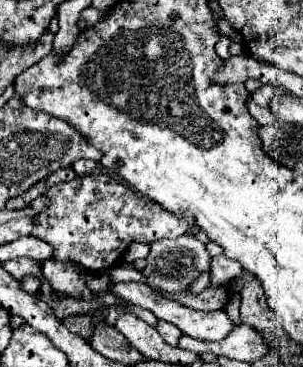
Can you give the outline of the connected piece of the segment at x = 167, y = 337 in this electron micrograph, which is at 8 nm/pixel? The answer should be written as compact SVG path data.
M159 320L159 326L157 326L157 330L159 330L161 338L163 338L167 344L171 344L171 346L177 346L177 342L179 342L179 336L181 336L179 328L175 328L173 324L169 324L169 322L165 322L165 320Z

